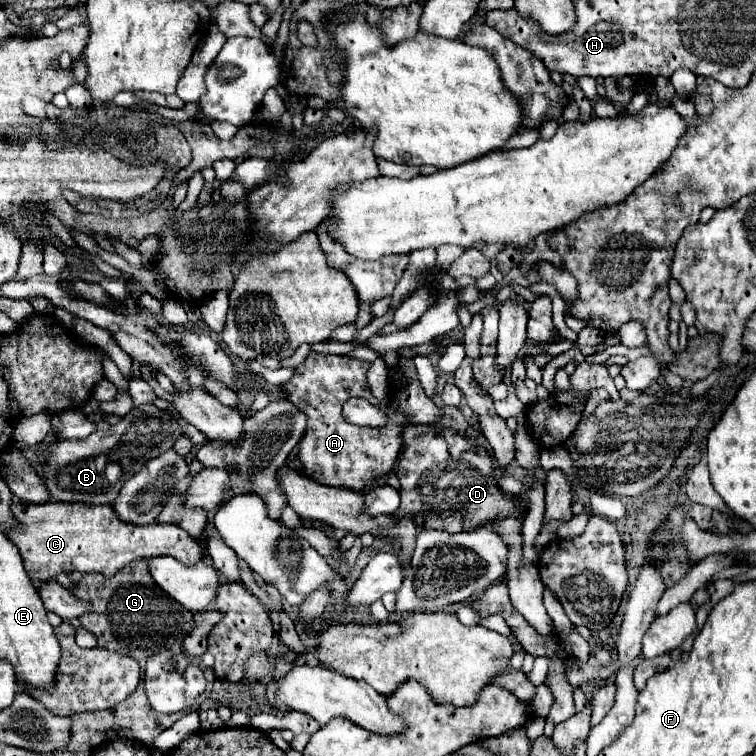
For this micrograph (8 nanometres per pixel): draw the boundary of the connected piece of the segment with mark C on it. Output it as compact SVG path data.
M14 500L12 512L22 528L12 528L6 532L6 536L18 546L28 576L34 584L52 580L60 572L100 572L104 576L114 576L126 564L150 556L174 556L188 566L194 566L206 558L200 542L176 524L126 524L116 516L112 504L26 504L22 500Z

